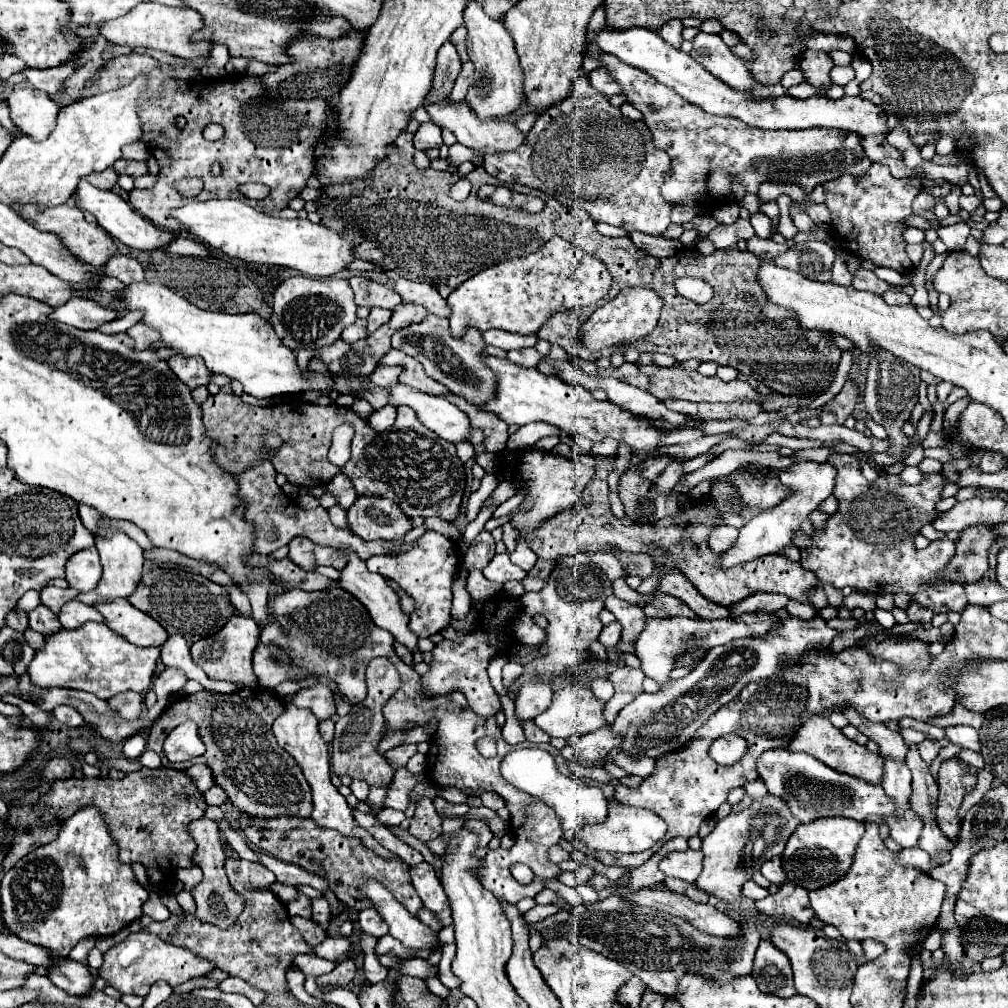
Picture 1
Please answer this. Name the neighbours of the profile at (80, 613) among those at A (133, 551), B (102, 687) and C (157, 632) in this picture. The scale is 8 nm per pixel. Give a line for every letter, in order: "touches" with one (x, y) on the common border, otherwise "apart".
A: touches (83, 602)
B: touches (82, 624)
C: touches (99, 612)

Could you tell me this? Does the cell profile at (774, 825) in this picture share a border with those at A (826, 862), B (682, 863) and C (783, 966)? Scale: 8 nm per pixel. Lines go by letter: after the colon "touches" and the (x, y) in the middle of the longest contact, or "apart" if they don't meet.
A: touches (788, 839)
B: touches (701, 865)
C: apart

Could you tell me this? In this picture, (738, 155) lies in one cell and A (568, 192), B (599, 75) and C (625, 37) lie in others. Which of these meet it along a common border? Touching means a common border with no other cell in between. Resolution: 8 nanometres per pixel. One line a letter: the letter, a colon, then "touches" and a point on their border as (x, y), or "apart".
A: touches (669, 159)
B: touches (613, 79)
C: touches (735, 116)

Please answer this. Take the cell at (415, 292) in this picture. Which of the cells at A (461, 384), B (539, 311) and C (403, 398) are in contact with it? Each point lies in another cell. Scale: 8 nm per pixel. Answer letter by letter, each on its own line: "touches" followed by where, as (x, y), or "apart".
A: touches (437, 316)
B: touches (448, 308)
C: apart

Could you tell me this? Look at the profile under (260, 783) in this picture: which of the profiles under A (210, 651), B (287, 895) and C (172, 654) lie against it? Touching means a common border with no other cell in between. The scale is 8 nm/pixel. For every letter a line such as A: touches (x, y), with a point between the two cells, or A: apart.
A: touches (247, 686)
B: apart
C: touches (227, 692)

